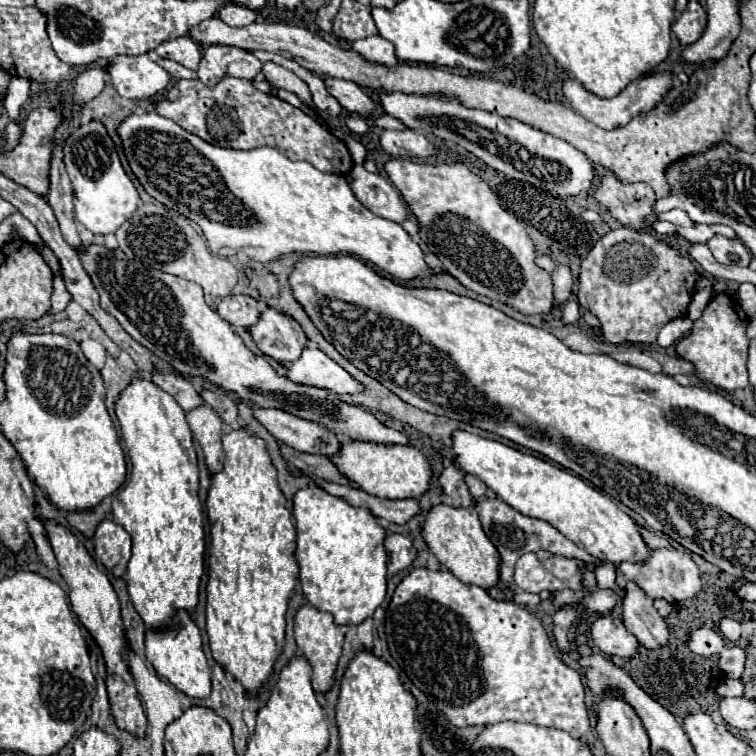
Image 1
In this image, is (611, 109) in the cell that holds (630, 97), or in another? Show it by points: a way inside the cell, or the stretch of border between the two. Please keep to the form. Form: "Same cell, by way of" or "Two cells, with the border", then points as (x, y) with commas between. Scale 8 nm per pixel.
Same cell, by way of (620, 104)

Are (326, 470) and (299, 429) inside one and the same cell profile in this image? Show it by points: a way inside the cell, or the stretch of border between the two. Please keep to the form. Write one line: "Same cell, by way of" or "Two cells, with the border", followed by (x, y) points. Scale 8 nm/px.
Two cells, with the border (280, 443), (286, 444), (299, 452), (318, 454), (331, 459)

